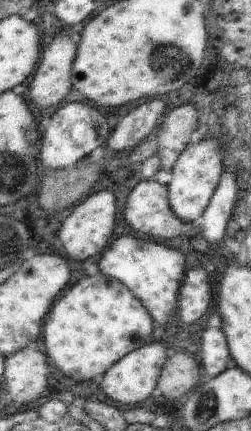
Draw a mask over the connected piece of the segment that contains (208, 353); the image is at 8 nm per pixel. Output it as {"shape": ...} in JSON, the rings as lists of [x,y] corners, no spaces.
{"shape":[[[219,327],[206,328],[201,336],[201,348],[197,352],[200,364],[205,368],[205,380],[219,376],[232,359],[224,330]]]}

